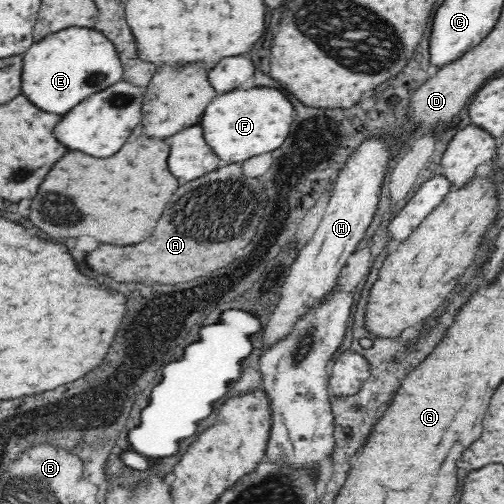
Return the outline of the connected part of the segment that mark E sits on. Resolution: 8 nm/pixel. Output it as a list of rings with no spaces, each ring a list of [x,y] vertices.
[[[72,26],[46,36],[22,55],[21,94],[36,108],[66,114],[84,98],[122,80],[114,45],[95,28]]]

